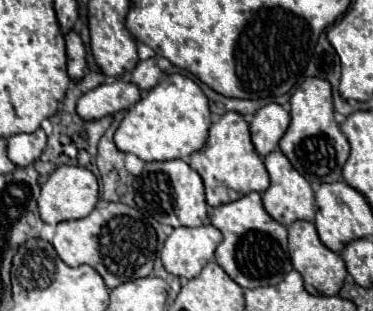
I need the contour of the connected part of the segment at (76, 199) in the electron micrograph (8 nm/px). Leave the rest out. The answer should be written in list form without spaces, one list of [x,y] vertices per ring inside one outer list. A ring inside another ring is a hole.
[[[62,165],[58,167],[48,181],[42,185],[42,193],[38,197],[38,211],[42,221],[56,225],[60,221],[70,221],[70,219],[82,219],[92,213],[98,201],[98,181],[92,171],[86,167],[76,167],[76,165]]]

